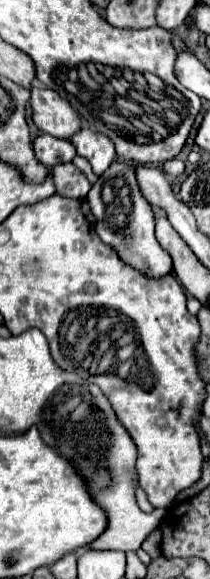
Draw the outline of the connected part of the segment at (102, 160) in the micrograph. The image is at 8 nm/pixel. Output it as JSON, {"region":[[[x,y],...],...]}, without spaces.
{"region":[[[80,128],[70,138],[70,142],[76,146],[78,154],[90,162],[96,176],[100,176],[112,164],[112,160],[116,156],[116,150],[114,150],[114,144],[110,142],[110,138],[106,138],[104,134],[96,132],[96,130],[90,130],[90,128]]]}

